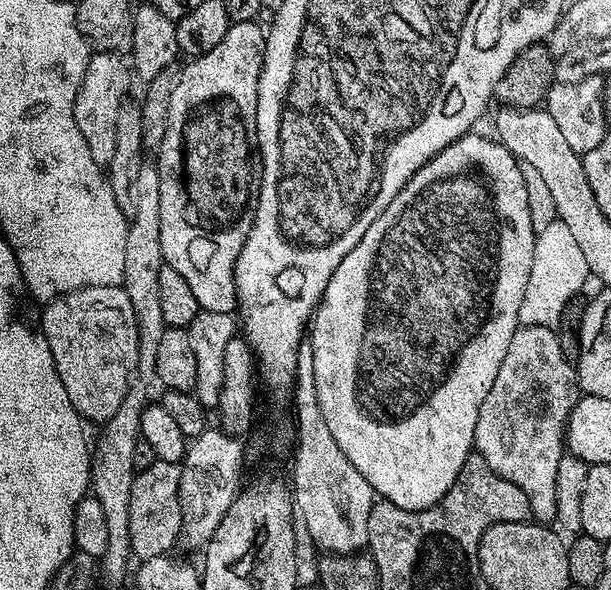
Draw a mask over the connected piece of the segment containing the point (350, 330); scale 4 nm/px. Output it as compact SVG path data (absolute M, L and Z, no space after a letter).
M477 134L459 137L447 145L447 149L431 157L431 161L420 167L409 178L407 185L399 189L391 205L387 205L387 209L371 221L371 229L363 233L363 241L359 241L359 245L355 245L355 249L339 261L339 269L331 273L331 281L327 281L327 289L313 313L311 330L307 335L315 361L315 393L319 396L319 410L327 421L327 429L331 429L331 437L335 437L347 461L351 461L351 465L367 477L380 498L408 511L422 511L435 506L447 489L455 485L455 477L459 477L463 461L467 461L474 450L475 421L479 421L483 397L491 393L499 365L503 365L503 357L507 357L507 345L511 345L511 337L515 337L517 332L523 289L527 289L527 277L531 277L537 237L531 225L531 209L527 209L527 185L523 181L522 164L496 138L488 139Z

